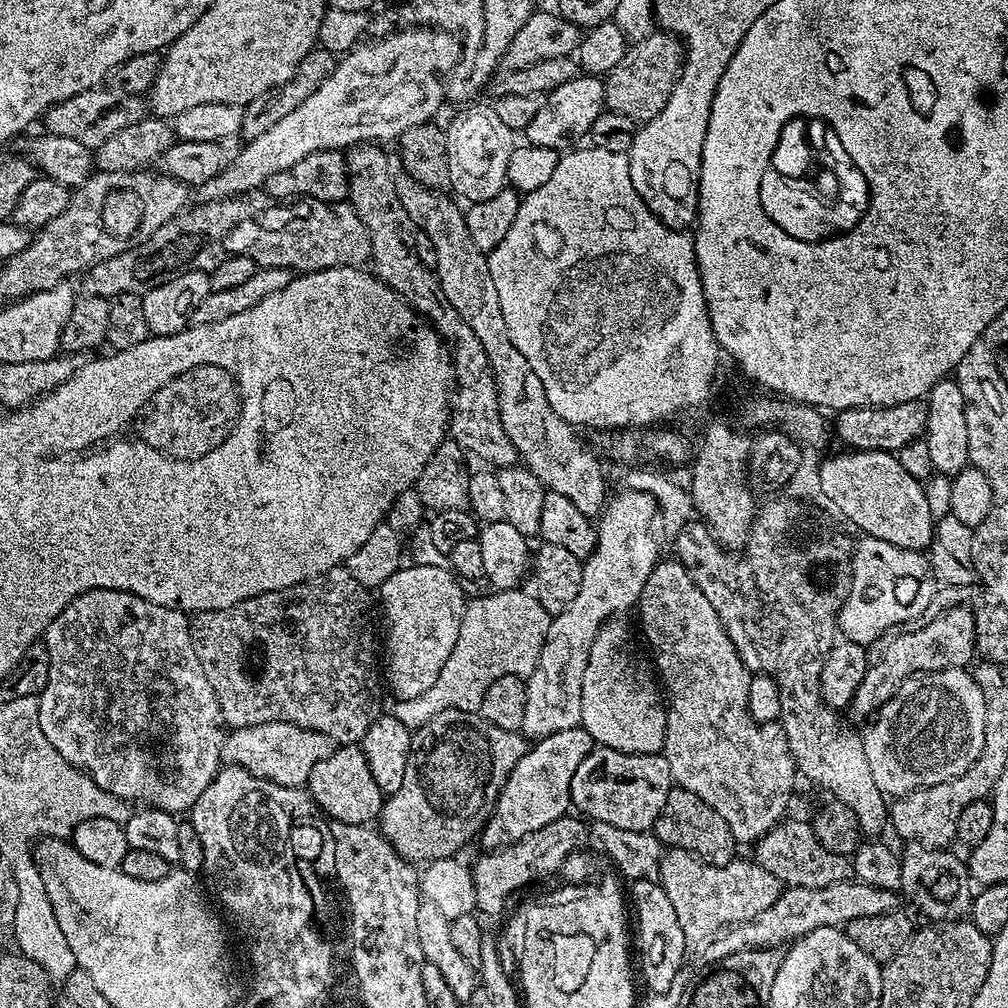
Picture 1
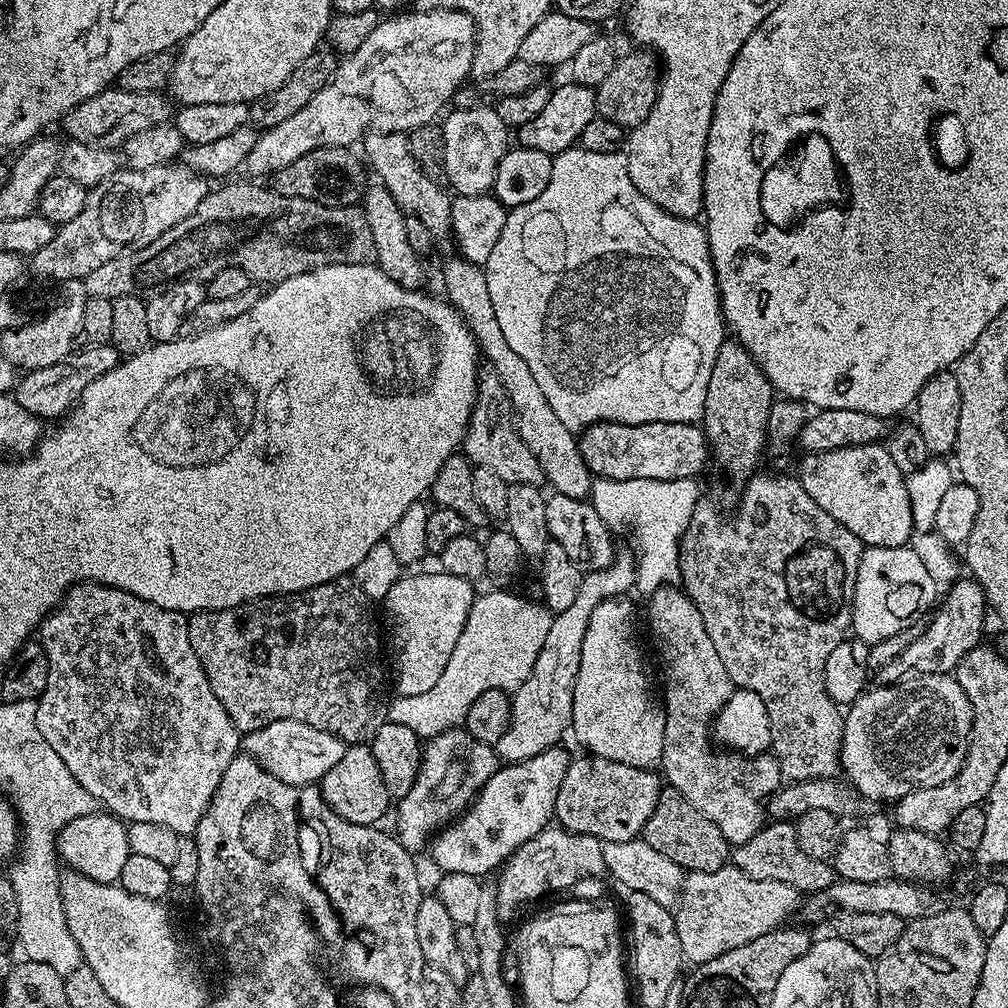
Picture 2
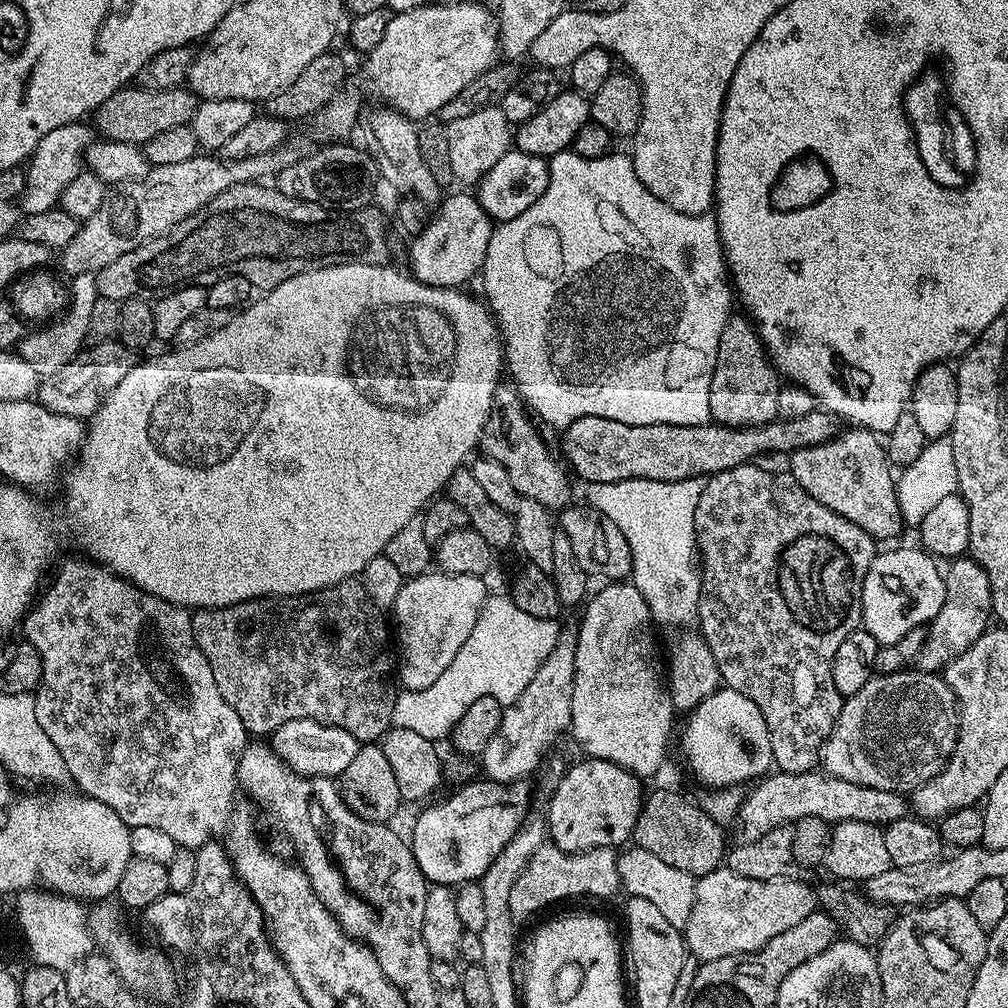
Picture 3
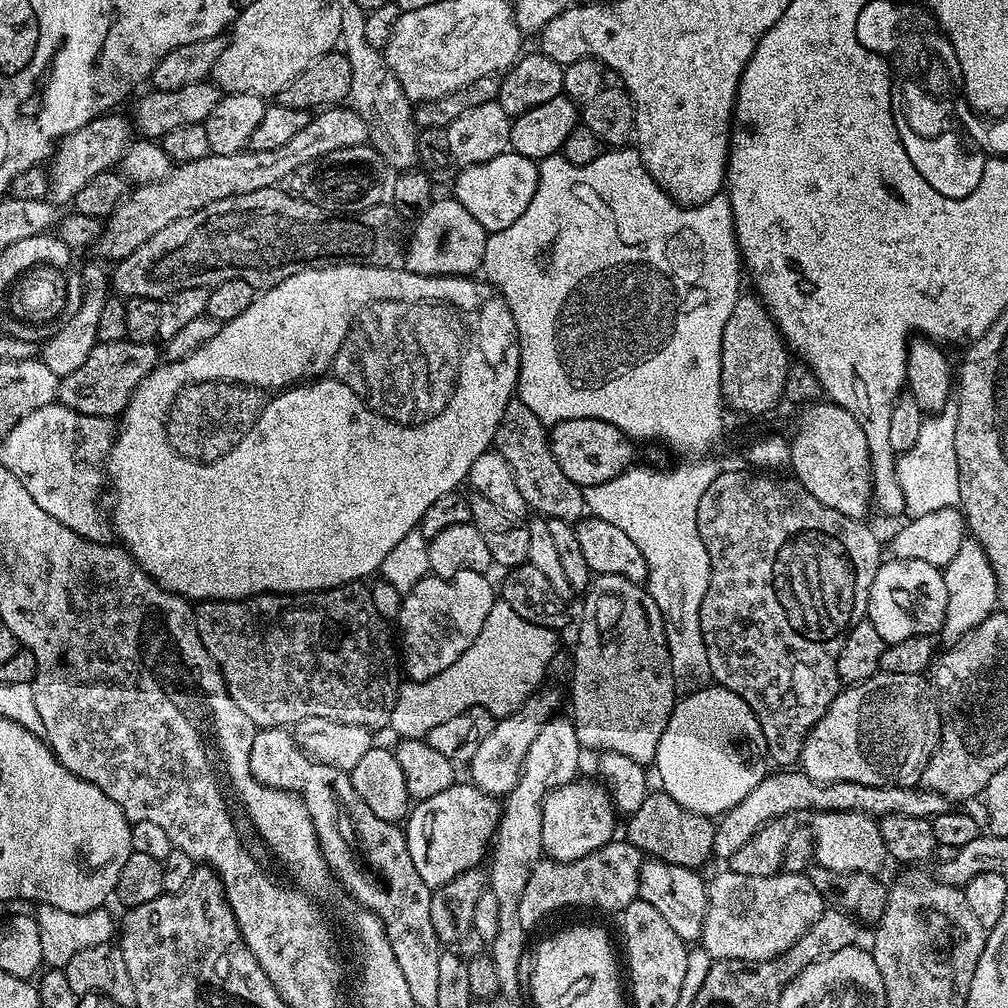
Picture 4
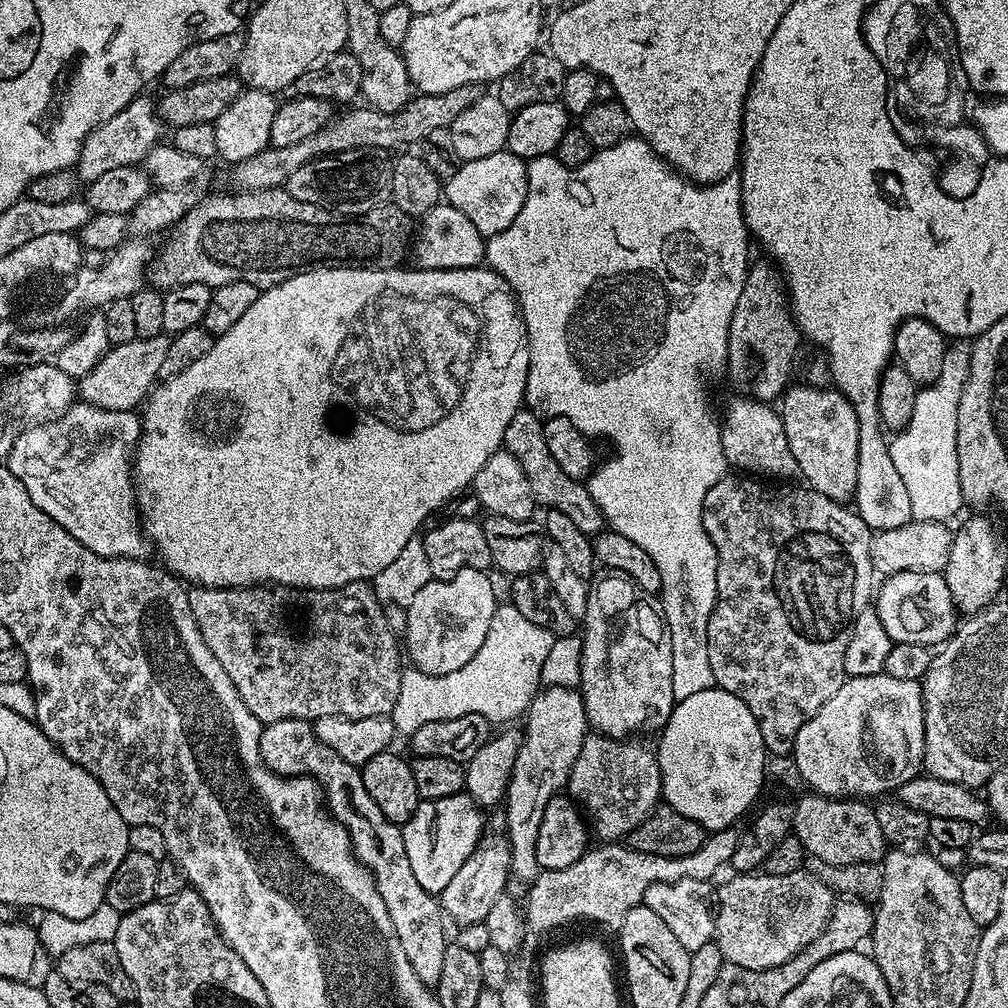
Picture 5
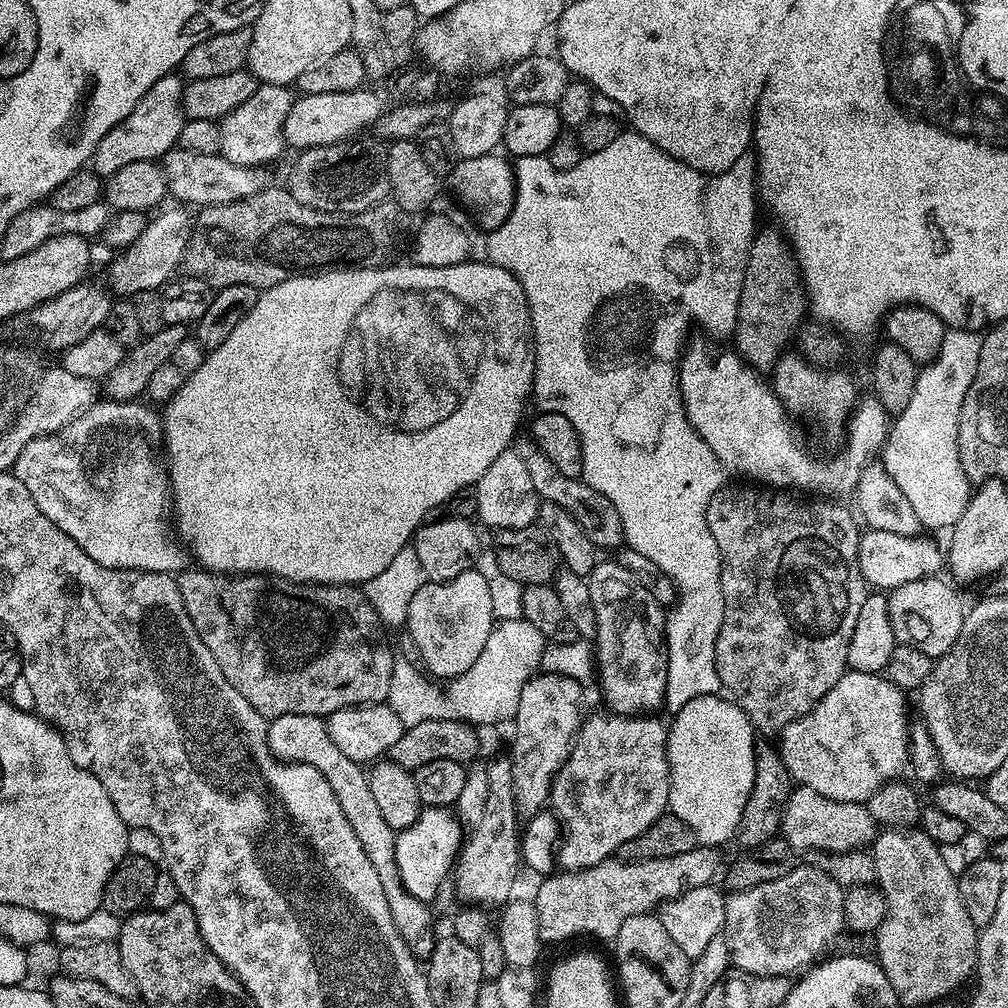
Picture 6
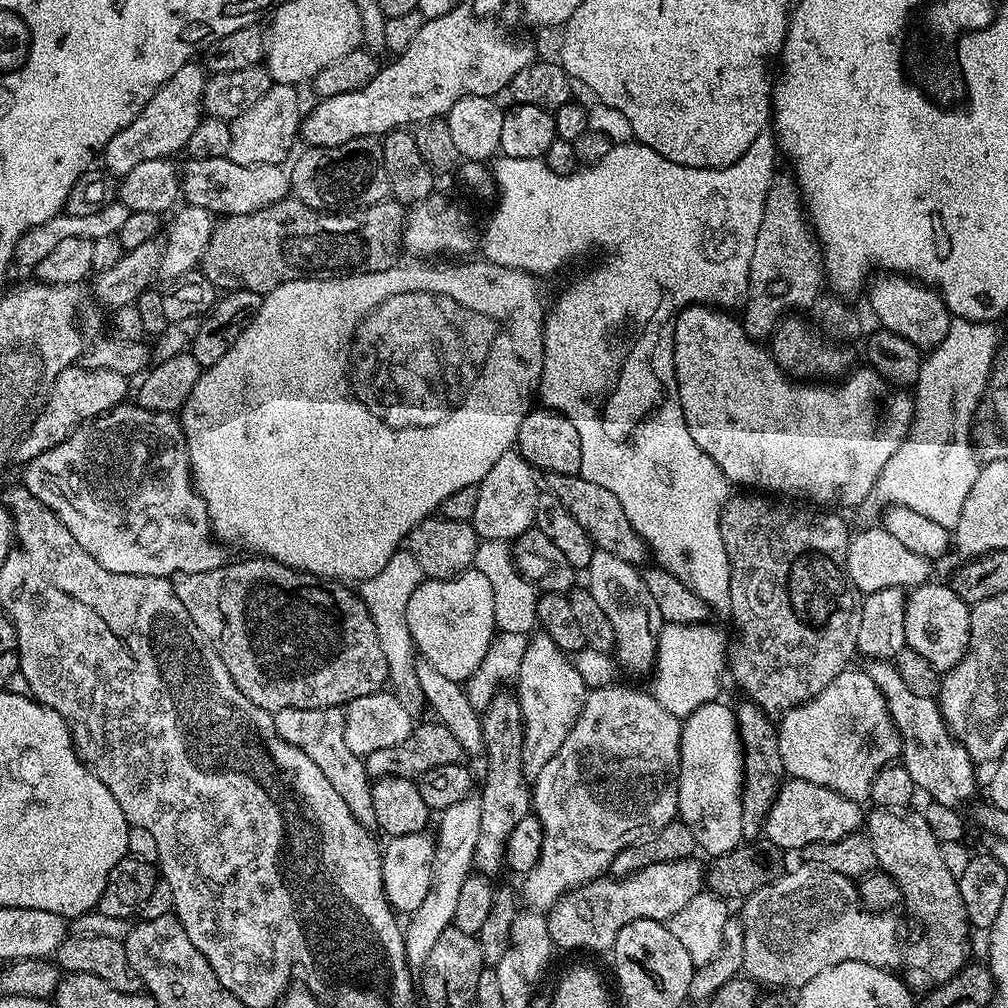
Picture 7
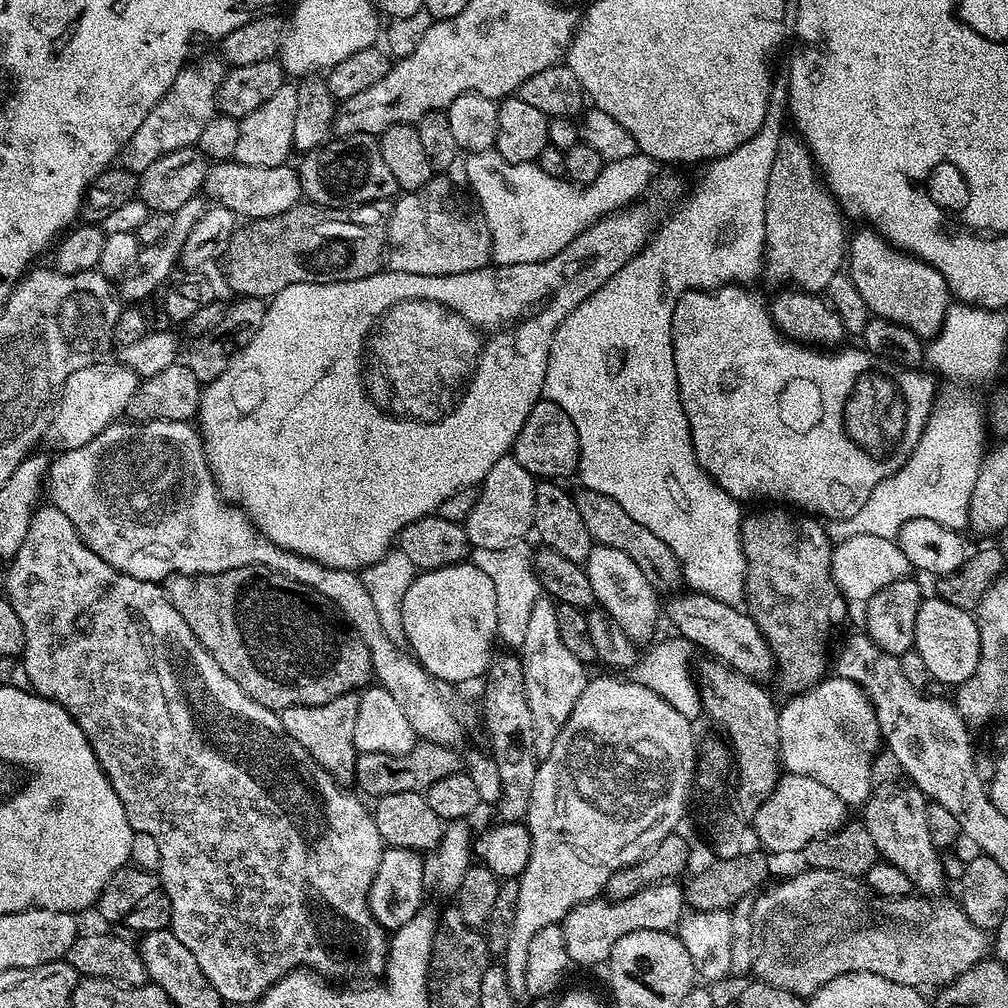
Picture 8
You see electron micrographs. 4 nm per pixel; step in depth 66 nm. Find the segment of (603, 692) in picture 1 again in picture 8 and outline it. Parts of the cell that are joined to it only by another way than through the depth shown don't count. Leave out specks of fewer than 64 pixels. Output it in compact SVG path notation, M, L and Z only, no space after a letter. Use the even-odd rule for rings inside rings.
M605 544L593 547L586 561L586 571L590 578L592 592L596 595L596 604L622 626L622 630L630 639L637 642L648 640L656 632L656 623L662 620L662 604L655 588L646 582L646 574L634 566L622 550L614 550Z

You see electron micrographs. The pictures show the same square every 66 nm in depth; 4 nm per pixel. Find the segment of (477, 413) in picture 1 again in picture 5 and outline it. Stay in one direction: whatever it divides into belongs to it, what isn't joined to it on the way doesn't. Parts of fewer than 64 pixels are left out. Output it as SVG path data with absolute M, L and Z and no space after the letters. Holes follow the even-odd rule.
M531 410L516 412L514 418L510 418L510 426L506 426L502 448L503 451L514 454L514 458L518 458L518 466L522 466L530 482L532 497L536 500L537 505L545 509L558 510L558 514L566 514L566 518L573 520L574 526L578 526L578 530L582 530L590 538L605 531L604 515L594 502L594 498L590 498L587 483L562 474L562 466L554 462L549 448L546 447L544 420L537 413Z

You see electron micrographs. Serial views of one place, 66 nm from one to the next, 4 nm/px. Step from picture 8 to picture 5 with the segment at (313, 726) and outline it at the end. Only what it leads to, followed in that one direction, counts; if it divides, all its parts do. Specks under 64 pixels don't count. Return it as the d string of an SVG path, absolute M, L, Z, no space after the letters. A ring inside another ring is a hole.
M279 720L263 725L260 753L269 768L280 768L280 756L276 756L276 752L288 752L288 760L292 760L292 764L308 756L308 776L320 785L332 819L348 831L352 852L368 869L378 888L378 894L382 894L394 922L398 942L402 942L402 950L406 950L406 958L410 958L410 966L414 966L414 974L418 974L424 984L436 985L442 974L442 958L446 951L444 924L440 921L442 911L439 899L433 893L422 890L418 878L414 878L414 870L410 870L401 825L390 822L390 818L382 814L378 802L370 798L360 777L360 768L338 758L334 750L321 745L311 723L303 720ZM280 740L284 740L284 748L280 748ZM300 748L304 748L304 752L300 752Z

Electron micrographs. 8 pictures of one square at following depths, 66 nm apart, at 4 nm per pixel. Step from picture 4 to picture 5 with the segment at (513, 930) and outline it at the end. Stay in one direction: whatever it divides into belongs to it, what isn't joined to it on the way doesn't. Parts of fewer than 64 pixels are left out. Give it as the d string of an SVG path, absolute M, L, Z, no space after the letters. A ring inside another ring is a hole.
M562 686L541 687L530 702L523 724L518 758L514 762L512 777L508 779L508 791L502 804L511 844L505 891L517 900L527 895L529 886L540 873L537 842L542 814L546 814L548 803L567 785L570 770L582 750L582 742L590 732L584 699L576 688Z

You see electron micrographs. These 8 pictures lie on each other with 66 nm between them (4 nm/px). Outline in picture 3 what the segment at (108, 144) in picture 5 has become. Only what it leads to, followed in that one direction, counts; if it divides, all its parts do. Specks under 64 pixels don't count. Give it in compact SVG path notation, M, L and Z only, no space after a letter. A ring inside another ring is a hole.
M77 122L58 126L58 130L50 130L50 134L46 134L46 138L38 142L26 161L24 189L18 199L21 213L33 216L57 207L62 190L66 190L66 186L70 186L70 182L74 182L74 178L80 175L86 153L94 143L93 129L89 125L88 129L86 125L87 123Z

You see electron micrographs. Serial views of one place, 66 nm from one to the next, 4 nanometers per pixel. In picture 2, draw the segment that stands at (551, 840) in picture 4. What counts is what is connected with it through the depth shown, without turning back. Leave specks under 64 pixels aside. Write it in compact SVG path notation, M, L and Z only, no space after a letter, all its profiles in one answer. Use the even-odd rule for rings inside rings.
M589 755L588 760L573 759L558 790L555 823L568 832L593 836L601 842L635 840L649 827L662 780L651 768L626 766L610 758Z

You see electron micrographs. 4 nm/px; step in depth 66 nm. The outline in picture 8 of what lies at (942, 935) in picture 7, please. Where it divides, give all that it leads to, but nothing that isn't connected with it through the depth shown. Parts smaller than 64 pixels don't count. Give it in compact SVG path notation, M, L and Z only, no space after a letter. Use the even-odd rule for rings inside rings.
M896 786L883 794L869 795L862 805L862 823L866 830L870 830L870 838L874 838L877 853L887 863L898 866L898 870L910 878L917 893L943 893L940 891L944 888L944 864L940 861L941 853L934 842L930 842L930 829L926 827L926 810L930 801L917 788L902 787Z

